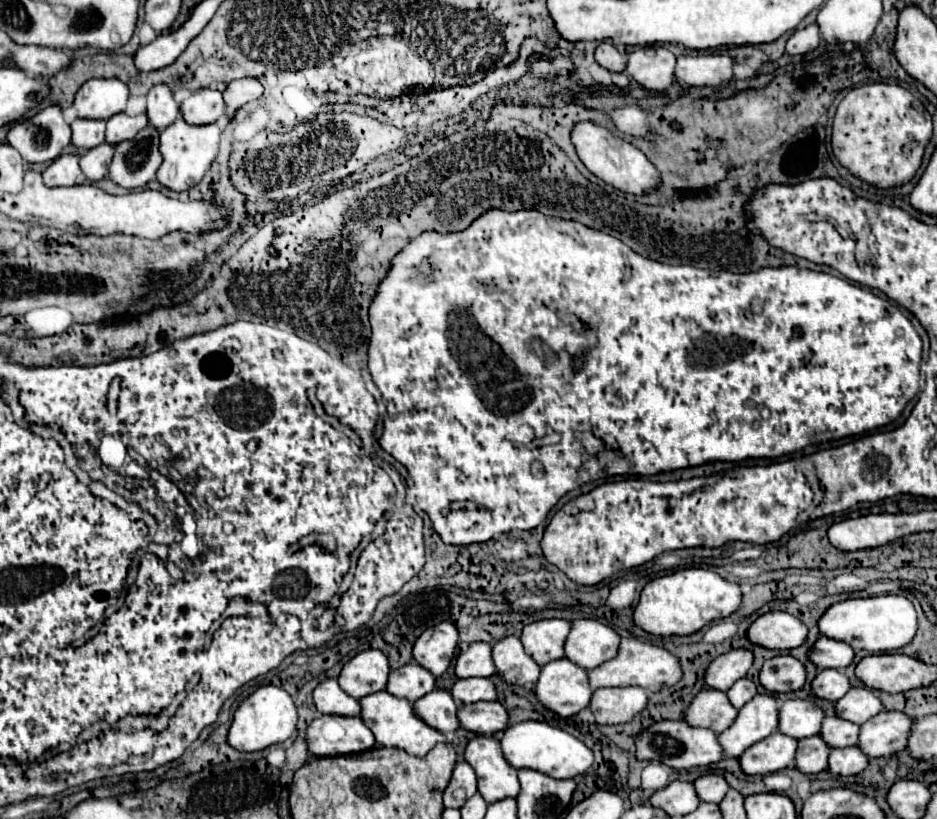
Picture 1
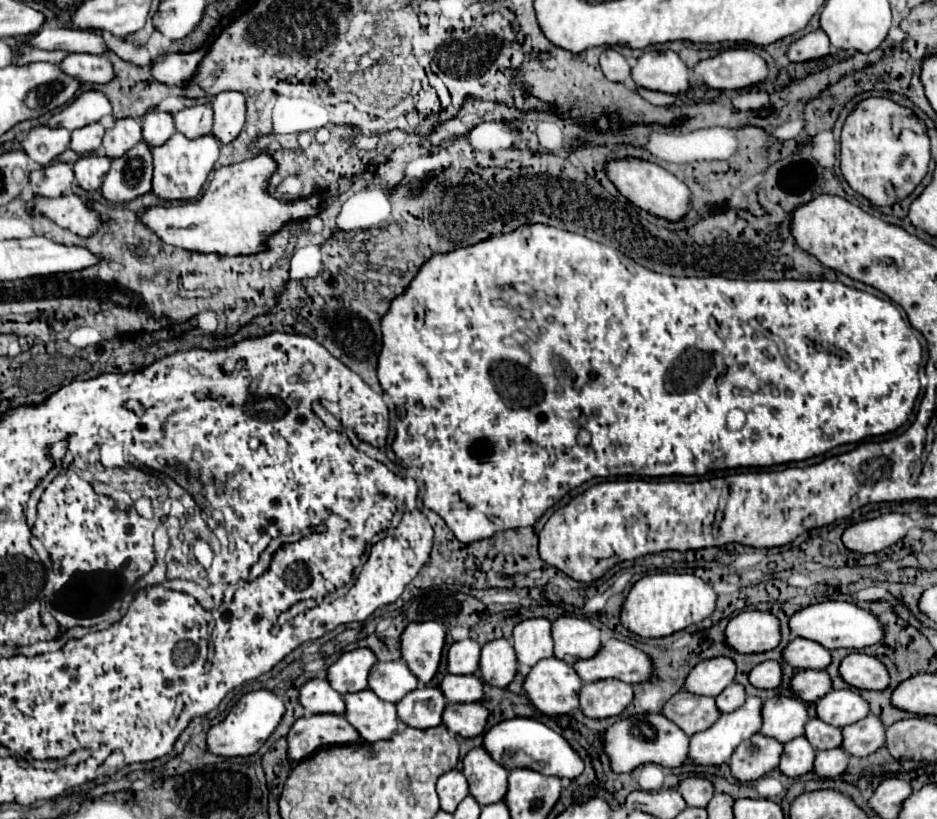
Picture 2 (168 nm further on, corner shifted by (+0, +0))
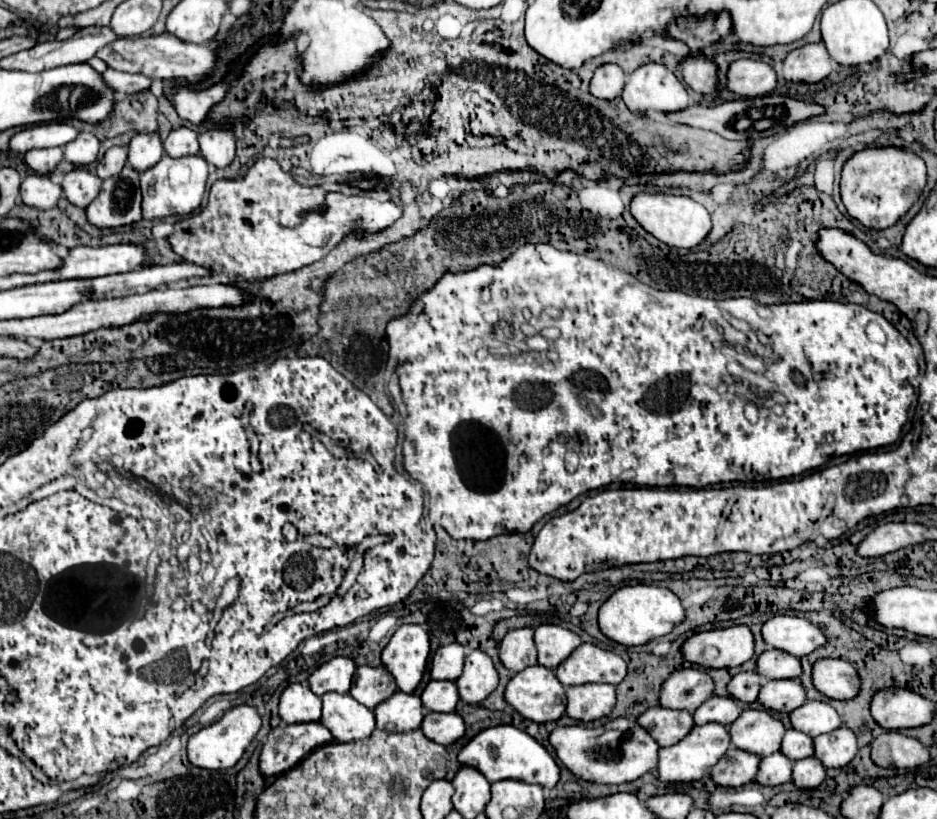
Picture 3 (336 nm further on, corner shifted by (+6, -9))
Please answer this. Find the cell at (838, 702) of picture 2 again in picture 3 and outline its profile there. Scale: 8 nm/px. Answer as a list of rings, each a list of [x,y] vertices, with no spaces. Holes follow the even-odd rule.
[[[807,700],[803,706],[799,706],[799,710],[791,710],[789,722],[795,730],[811,738],[841,728],[841,716],[835,712],[835,708],[817,700]]]

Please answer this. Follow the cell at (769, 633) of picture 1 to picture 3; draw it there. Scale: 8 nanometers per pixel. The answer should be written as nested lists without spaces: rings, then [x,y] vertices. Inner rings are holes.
[[[731,626],[689,636],[681,654],[687,662],[703,668],[731,668],[747,662],[753,656],[753,646],[753,634],[747,626]]]

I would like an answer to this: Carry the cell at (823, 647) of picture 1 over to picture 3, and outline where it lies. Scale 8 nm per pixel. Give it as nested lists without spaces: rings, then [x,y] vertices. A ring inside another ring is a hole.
[[[767,648],[759,658],[757,658],[757,674],[765,678],[799,678],[801,676],[801,664],[799,658]]]

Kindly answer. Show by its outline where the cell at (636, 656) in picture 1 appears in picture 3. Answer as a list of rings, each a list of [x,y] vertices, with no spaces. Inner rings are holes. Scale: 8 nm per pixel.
[[[583,644],[567,662],[561,662],[555,668],[557,680],[569,688],[589,682],[607,682],[619,684],[627,674],[627,664],[621,656],[601,650],[593,644]]]

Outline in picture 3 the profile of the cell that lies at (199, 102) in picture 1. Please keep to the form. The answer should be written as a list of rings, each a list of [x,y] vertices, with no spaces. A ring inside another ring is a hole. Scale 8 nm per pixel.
[[[177,128],[171,130],[167,140],[163,142],[165,154],[171,158],[181,158],[181,156],[195,156],[199,154],[199,144],[197,144],[197,134],[189,128]]]

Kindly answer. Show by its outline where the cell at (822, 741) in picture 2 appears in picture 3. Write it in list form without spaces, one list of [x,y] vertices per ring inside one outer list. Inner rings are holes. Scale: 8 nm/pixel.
[[[789,728],[787,734],[783,736],[783,746],[779,748],[779,752],[791,760],[801,760],[813,754],[813,738]]]

